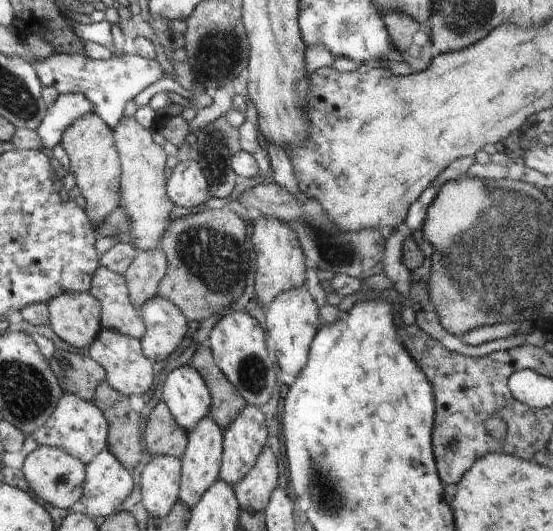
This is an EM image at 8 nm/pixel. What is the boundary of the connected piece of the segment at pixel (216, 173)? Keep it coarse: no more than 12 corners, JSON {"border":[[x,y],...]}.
{"border":[[223,114],[196,130],[194,147],[212,198],[241,185],[229,157],[239,129]]}

